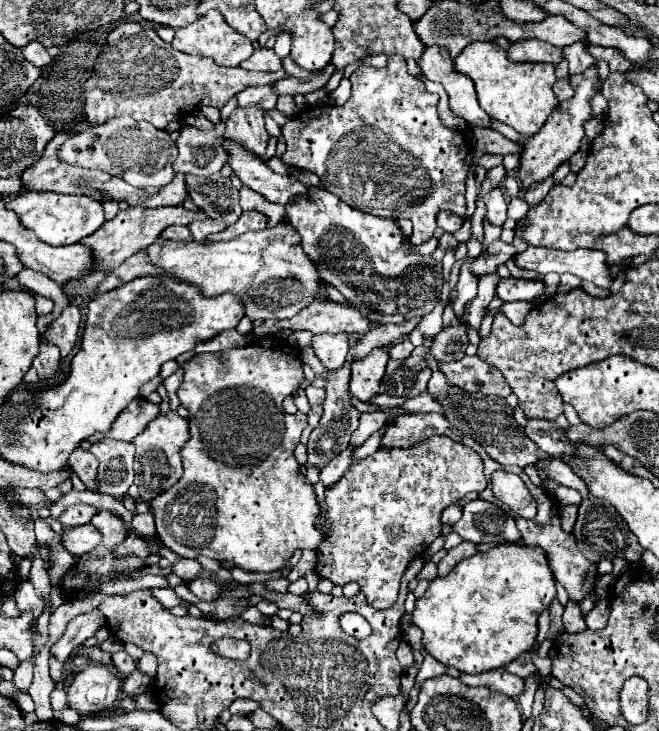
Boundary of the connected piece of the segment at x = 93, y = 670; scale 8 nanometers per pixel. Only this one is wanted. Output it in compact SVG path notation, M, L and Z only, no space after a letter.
M91 663L79 671L67 687L69 707L81 715L91 715L101 709L111 709L121 695L121 677L103 663Z

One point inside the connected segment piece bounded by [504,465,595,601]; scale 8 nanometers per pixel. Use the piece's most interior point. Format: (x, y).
(571, 569)

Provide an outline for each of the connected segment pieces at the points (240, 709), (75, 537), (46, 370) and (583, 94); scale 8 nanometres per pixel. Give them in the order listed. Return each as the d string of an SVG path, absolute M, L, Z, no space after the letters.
M235 699L235 703L231 703L229 711L233 715L247 715L247 713L253 713L257 711L261 705L257 705L257 701L251 701L251 699Z
M81 525L81 527L69 527L63 529L61 543L65 549L69 549L73 555L87 555L87 551L93 551L101 543L101 533L93 525Z
M41 339L39 343L39 353L33 359L33 367L37 369L41 379L49 379L57 373L59 369L59 347L55 347L53 343L47 343L45 339Z
M591 65L581 75L571 75L569 81L571 81L571 87L575 89L575 95L569 101L559 103L559 107L553 111L553 115L549 115L549 119L541 127L541 131L525 141L525 151L521 155L521 165L519 165L519 179L523 181L525 187L529 187L533 181L543 181L545 177L553 175L555 169L579 149L581 139L585 137L583 125L585 121L593 117L591 97L601 91L603 81L599 81L597 65Z

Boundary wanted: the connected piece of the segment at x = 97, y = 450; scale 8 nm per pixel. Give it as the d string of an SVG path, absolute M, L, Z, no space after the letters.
M101 439L91 445L93 455L101 461L97 473L97 493L111 495L121 499L127 489L133 485L133 459L135 447L133 443L115 441L115 439Z

